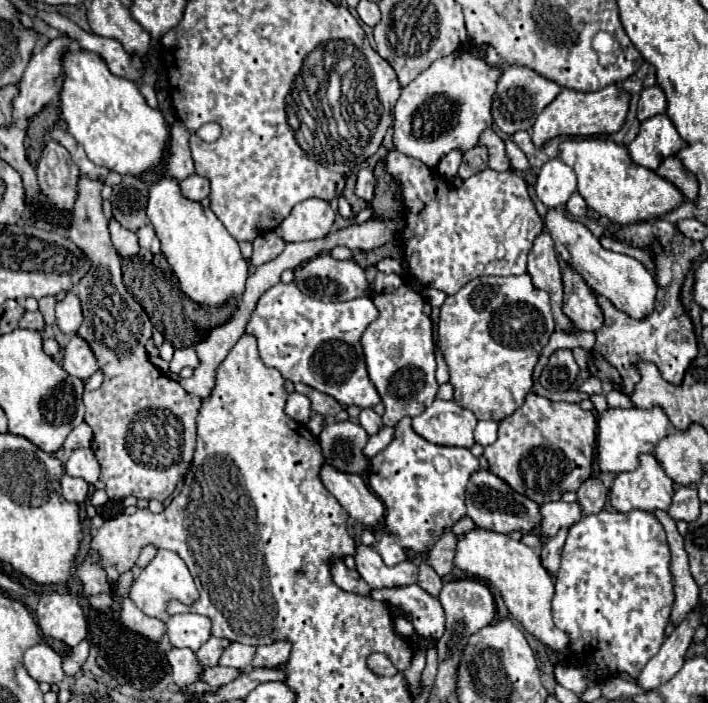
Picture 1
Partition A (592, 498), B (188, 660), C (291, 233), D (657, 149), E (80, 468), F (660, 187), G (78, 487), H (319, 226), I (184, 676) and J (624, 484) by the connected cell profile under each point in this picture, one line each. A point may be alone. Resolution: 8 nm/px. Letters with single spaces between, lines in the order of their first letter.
A
B I
C H
D
E
F
G
J

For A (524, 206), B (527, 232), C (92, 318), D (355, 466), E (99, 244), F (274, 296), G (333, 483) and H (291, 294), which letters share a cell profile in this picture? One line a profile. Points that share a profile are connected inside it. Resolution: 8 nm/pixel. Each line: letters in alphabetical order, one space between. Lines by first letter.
A B
C E
D
F H
G

